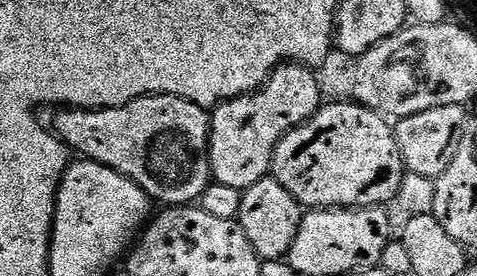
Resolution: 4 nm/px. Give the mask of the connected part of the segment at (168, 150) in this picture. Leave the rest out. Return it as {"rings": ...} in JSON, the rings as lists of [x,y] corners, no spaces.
{"rings":[[[141,96],[132,102],[128,102],[124,106],[116,106],[115,108],[66,108],[52,123],[53,131],[59,140],[70,149],[71,153],[77,154],[79,157],[95,160],[104,166],[108,166],[112,170],[116,170],[120,174],[124,174],[128,178],[132,178],[132,182],[136,182],[136,186],[140,186],[140,190],[144,190],[144,194],[150,196],[151,201],[162,203],[162,206],[190,206],[195,202],[201,201],[204,190],[212,182],[210,175],[210,118],[211,113],[205,108],[196,106],[192,102],[188,102],[185,96]]]}

